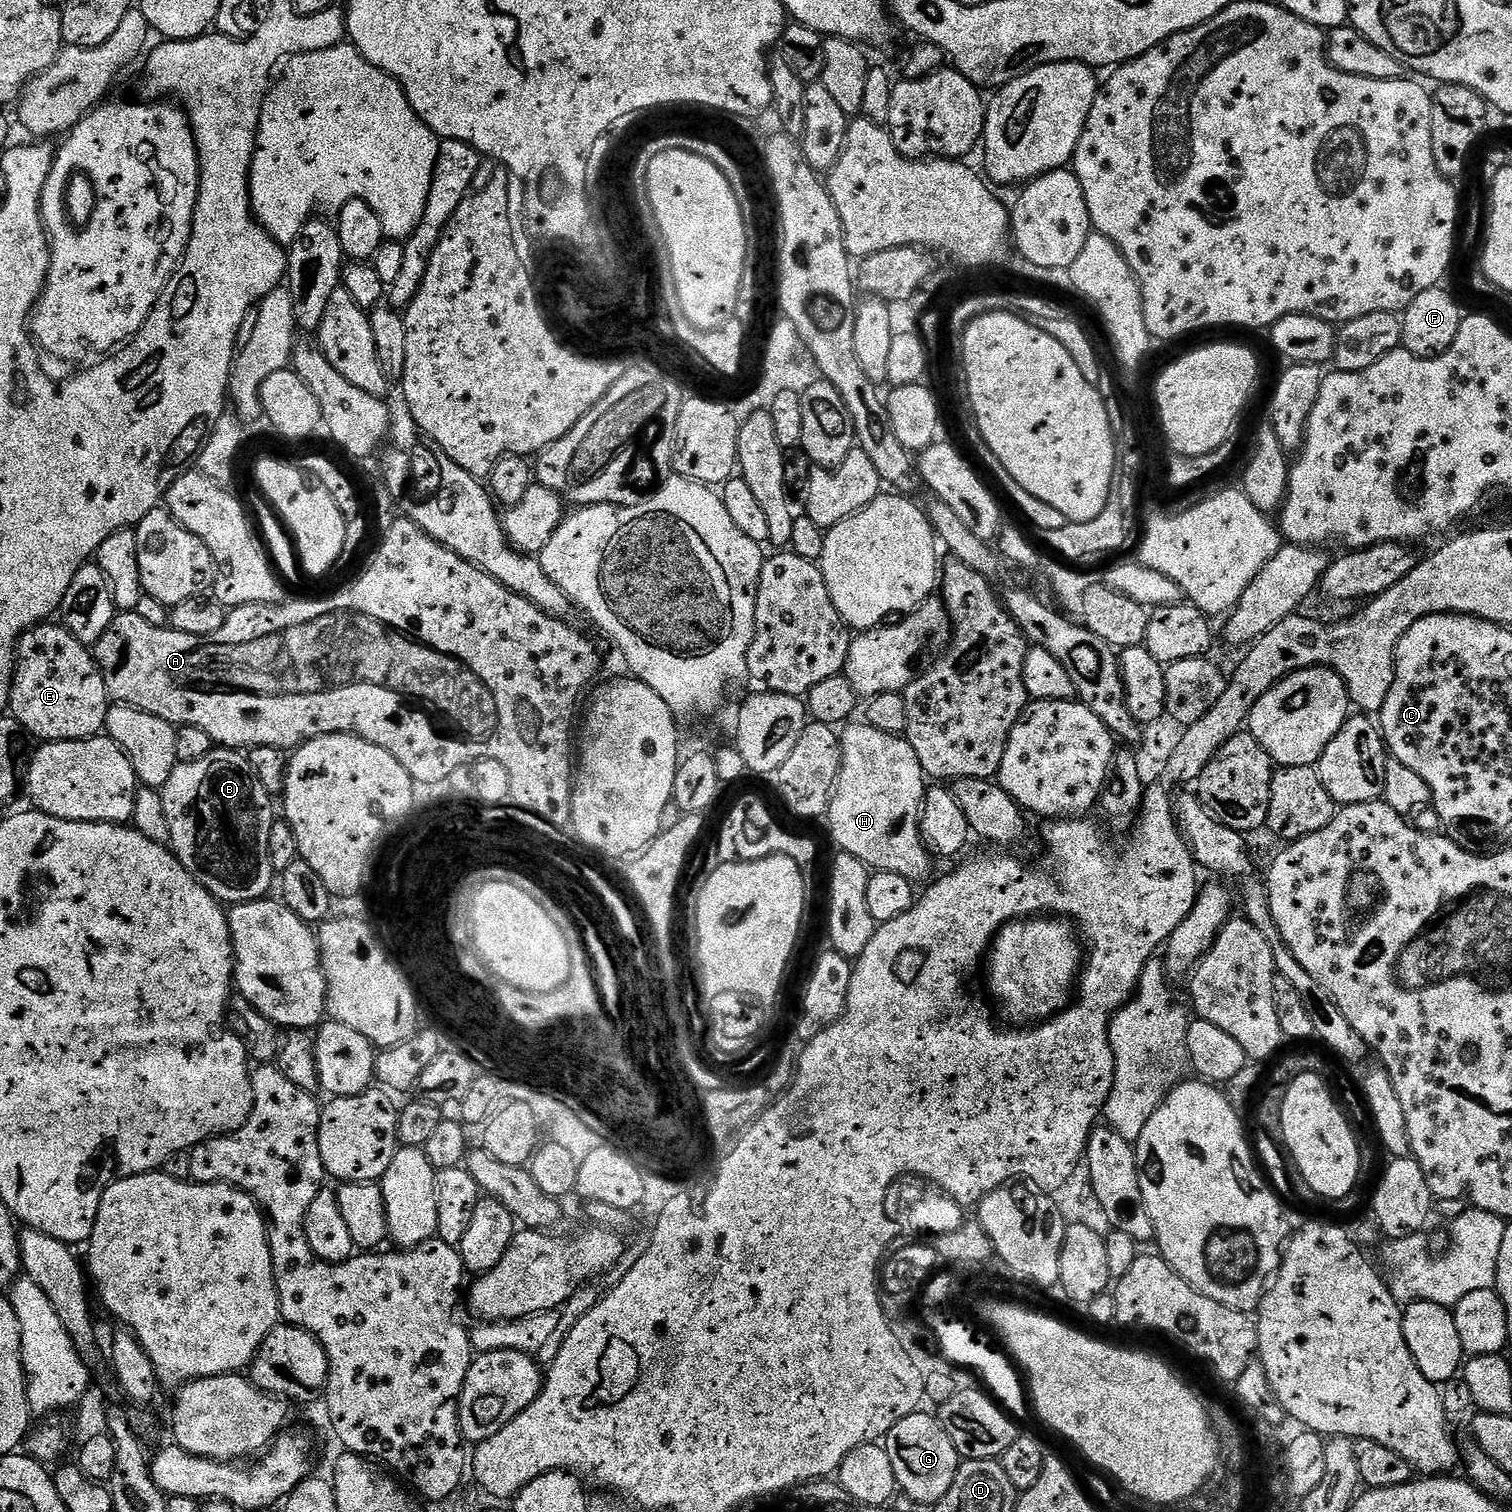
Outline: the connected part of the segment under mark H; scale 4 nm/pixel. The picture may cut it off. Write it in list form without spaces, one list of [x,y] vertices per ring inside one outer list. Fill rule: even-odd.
[[[866,722],[856,723],[849,723],[843,729],[845,732],[839,733],[840,773],[836,790],[828,803],[828,832],[840,852],[858,858],[869,869],[902,874],[902,878],[913,882],[927,881],[933,871],[933,857],[920,842],[920,807],[924,805],[926,777],[918,762],[918,754],[914,754],[914,746],[910,746],[904,736],[882,734],[882,730],[874,730],[874,726]]]

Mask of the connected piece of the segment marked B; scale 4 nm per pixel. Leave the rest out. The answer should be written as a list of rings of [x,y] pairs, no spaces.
[[[217,747],[210,754],[206,754],[206,758],[198,758],[198,762],[186,762],[185,764],[177,763],[174,774],[170,774],[170,778],[166,778],[163,788],[159,789],[162,798],[162,806],[166,806],[166,818],[170,822],[170,845],[176,857],[182,862],[182,866],[186,866],[186,870],[195,880],[198,881],[204,889],[215,896],[217,900],[228,906],[237,904],[245,904],[251,900],[262,900],[269,895],[268,892],[274,888],[274,873],[272,863],[270,862],[270,830],[272,823],[278,819],[277,813],[272,813],[273,797],[269,796],[268,791],[262,786],[262,782],[258,782],[258,778],[252,772],[252,767],[248,761],[247,755],[241,754],[239,751],[230,748]]]

